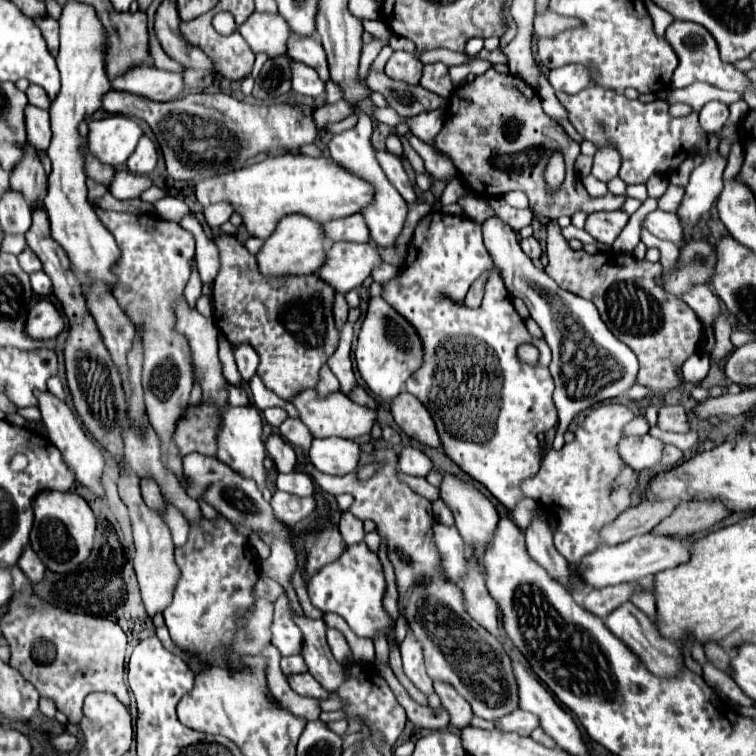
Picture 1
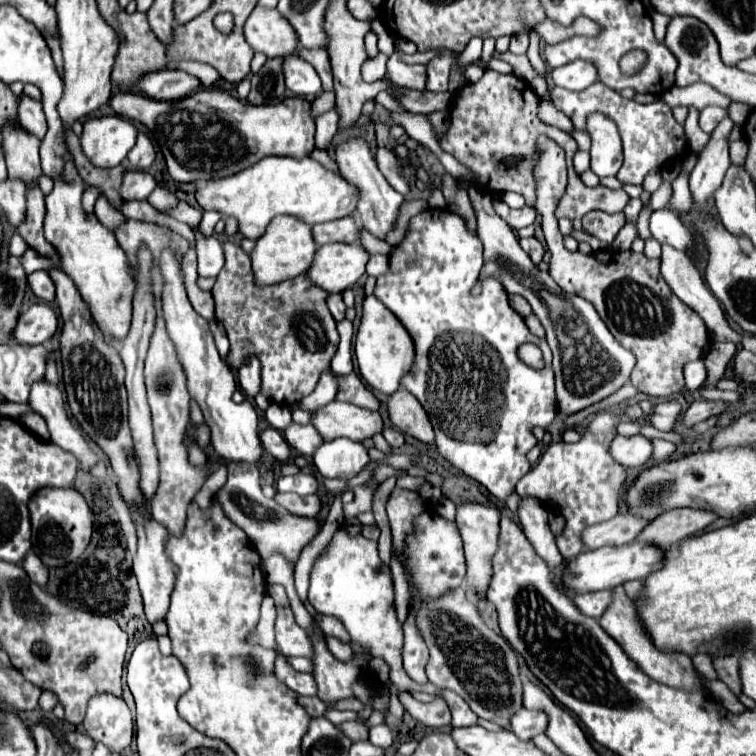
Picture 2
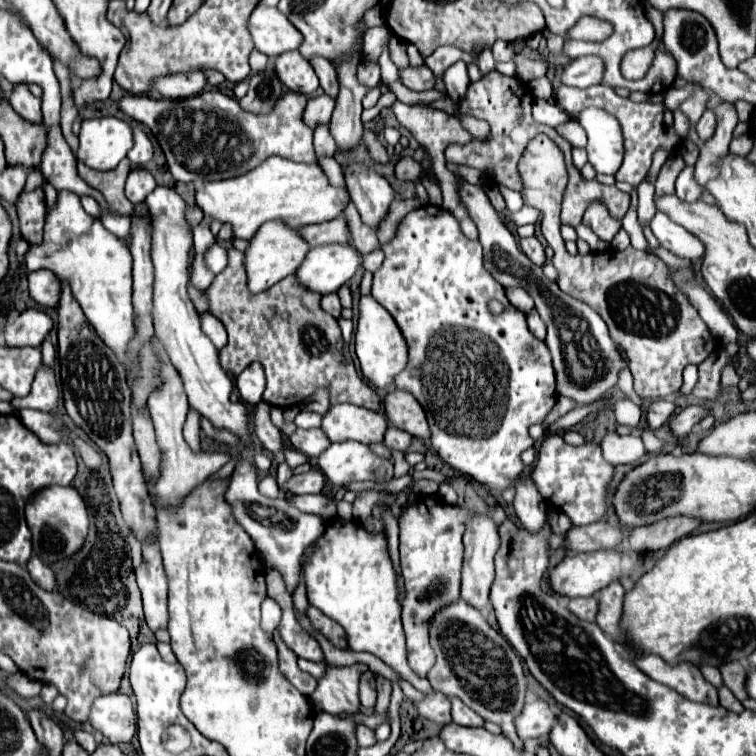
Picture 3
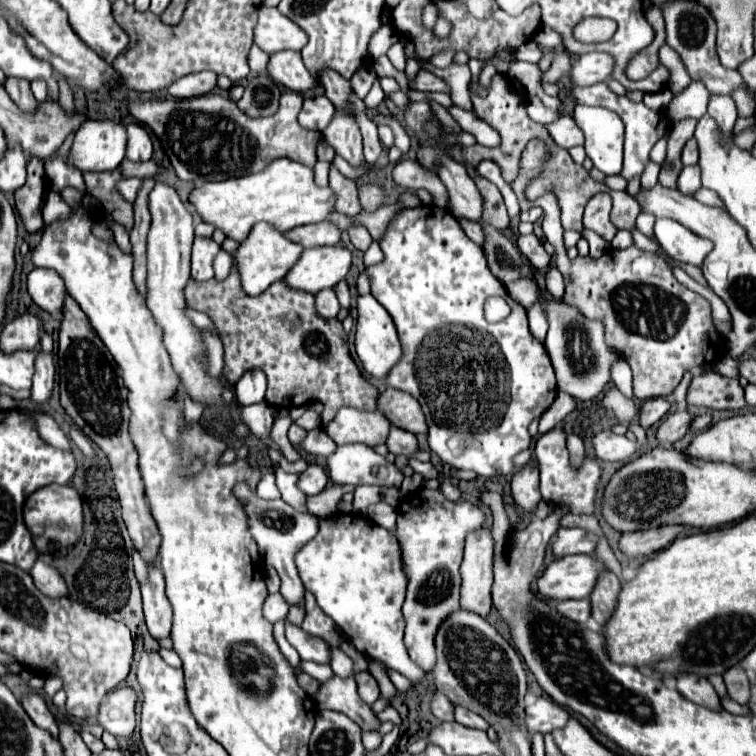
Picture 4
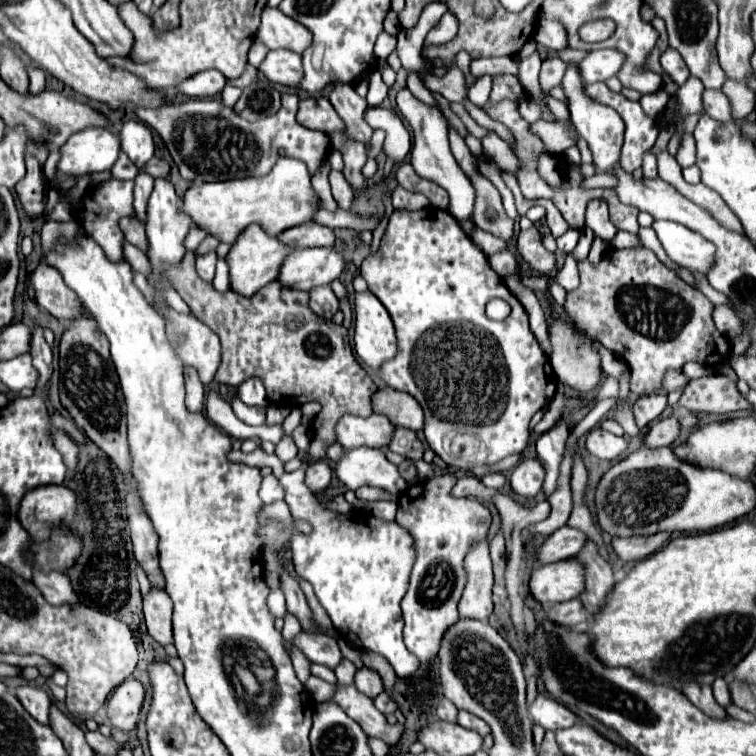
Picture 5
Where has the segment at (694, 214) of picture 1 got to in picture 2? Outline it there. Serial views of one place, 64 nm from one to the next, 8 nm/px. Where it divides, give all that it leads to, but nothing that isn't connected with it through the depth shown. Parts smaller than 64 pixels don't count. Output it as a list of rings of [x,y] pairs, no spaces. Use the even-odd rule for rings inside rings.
[[[726,116],[722,124],[712,132],[708,144],[698,154],[698,162],[690,172],[690,190],[696,206],[704,206],[714,190],[722,184],[722,178],[730,166],[728,158],[728,136],[734,122]]]

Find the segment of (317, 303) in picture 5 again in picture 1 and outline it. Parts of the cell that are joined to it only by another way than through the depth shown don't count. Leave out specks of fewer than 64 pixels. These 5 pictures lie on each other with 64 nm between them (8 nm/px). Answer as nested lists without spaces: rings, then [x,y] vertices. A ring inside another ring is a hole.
[[[336,294],[336,296],[334,296],[332,312],[334,312],[336,326],[340,328],[340,326],[346,322],[346,316],[348,316],[348,304],[346,304],[346,300],[344,300],[344,294]]]

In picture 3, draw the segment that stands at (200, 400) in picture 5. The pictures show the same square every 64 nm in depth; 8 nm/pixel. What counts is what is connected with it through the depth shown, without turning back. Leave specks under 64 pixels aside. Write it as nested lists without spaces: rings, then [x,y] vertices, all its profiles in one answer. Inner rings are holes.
[[[190,408],[184,424],[184,440],[194,452],[200,452],[200,414]]]

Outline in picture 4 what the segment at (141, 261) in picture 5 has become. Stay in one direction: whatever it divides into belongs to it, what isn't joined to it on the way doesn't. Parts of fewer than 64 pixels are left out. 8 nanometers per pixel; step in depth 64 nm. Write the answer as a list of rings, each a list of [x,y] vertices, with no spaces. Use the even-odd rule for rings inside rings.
[[[114,224],[114,232],[116,232],[116,244],[118,244],[126,254],[132,256],[132,244],[130,244],[130,238],[128,238],[126,230],[124,230],[120,224]]]

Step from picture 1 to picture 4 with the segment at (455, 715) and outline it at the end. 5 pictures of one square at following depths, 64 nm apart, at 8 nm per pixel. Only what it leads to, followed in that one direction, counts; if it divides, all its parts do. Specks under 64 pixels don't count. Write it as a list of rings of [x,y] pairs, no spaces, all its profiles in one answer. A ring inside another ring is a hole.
[[[456,706],[456,722],[462,724],[462,726],[470,726],[470,728],[478,728],[478,730],[488,730],[490,726],[486,724],[484,718],[480,718],[478,714],[462,708],[462,706]]]

